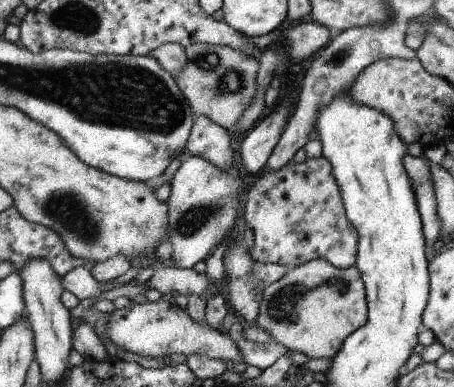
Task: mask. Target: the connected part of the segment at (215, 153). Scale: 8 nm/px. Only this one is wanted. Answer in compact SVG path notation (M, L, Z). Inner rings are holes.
M194 115L195 124L191 129L187 154L198 154L212 166L228 172L232 166L232 140L227 130L214 124L208 116Z

